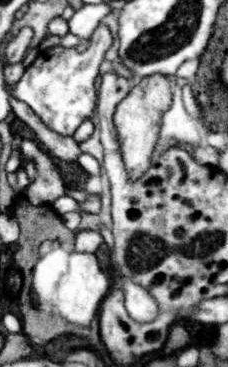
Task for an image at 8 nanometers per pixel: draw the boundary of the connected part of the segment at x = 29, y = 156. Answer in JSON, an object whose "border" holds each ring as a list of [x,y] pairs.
{"border":[[[22,140],[20,144],[20,158],[24,162],[34,162],[38,170],[38,178],[28,186],[28,200],[32,204],[54,204],[60,196],[66,196],[66,180],[58,166],[52,162],[52,158],[34,142],[34,140]]]}

